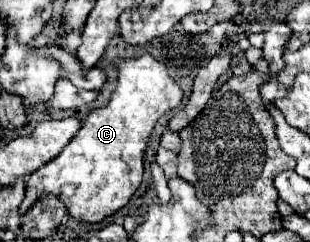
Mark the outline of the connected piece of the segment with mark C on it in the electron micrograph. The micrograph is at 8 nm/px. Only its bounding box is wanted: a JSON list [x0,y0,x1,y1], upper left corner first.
[20,55,182,223]

